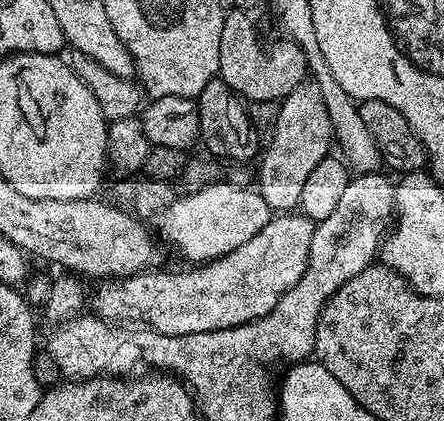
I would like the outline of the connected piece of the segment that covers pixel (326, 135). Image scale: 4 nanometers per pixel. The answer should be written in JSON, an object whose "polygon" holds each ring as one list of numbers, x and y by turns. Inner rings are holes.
{"polygon":[[314,79,300,82,279,104,275,131,261,156,258,192,276,213,286,213,299,206,303,184,324,157,329,156,334,141,329,111,322,89]]}

